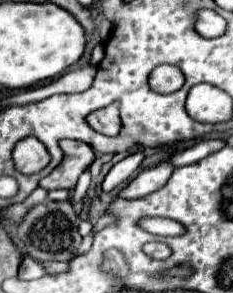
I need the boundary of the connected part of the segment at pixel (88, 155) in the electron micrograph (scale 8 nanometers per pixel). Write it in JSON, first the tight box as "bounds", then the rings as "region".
{"bounds":[40,140,94,190],"region":[[[60,140],[60,148],[64,152],[64,158],[60,166],[56,166],[50,176],[40,180],[40,186],[46,190],[56,188],[74,188],[78,182],[78,176],[92,164],[94,152],[86,142],[78,140]]]}

